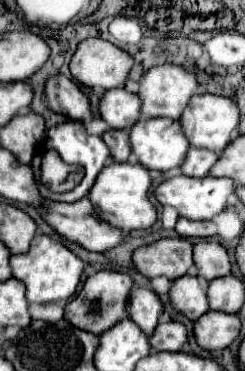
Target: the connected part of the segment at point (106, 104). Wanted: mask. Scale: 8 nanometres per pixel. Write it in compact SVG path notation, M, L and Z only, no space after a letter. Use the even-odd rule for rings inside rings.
M124 88L106 90L98 102L98 112L110 128L128 130L140 118L140 98Z

